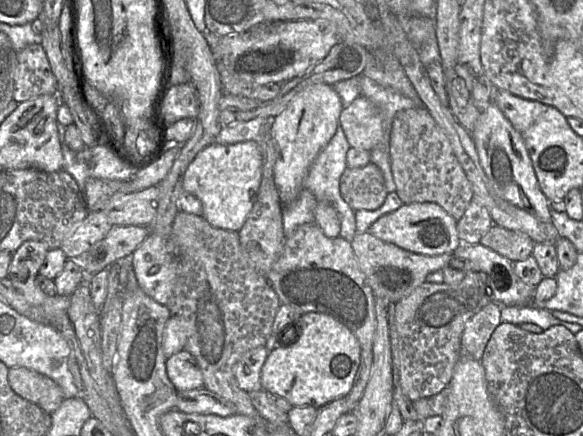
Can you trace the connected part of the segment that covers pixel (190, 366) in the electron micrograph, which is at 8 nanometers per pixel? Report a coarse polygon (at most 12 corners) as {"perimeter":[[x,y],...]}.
{"perimeter":[[185,349],[166,359],[177,391],[205,388],[196,359]]}

